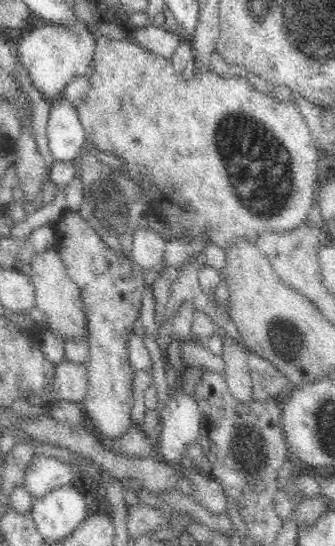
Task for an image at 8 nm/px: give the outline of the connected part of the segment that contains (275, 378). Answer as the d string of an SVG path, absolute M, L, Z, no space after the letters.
M248 352L248 366L251 378L251 400L253 402L267 401L269 397L279 399L279 393L284 392L289 395L293 391L293 386L271 361L261 357L261 355Z

